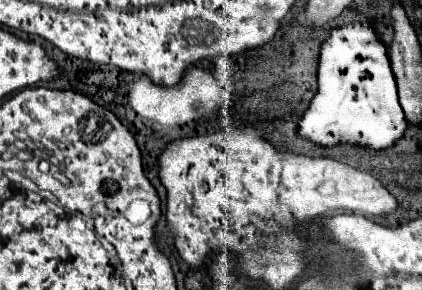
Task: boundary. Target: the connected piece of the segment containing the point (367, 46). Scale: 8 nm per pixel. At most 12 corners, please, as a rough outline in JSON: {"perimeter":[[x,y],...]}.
{"perimeter":[[374,27],[330,31],[298,137],[382,151],[406,127]]}

